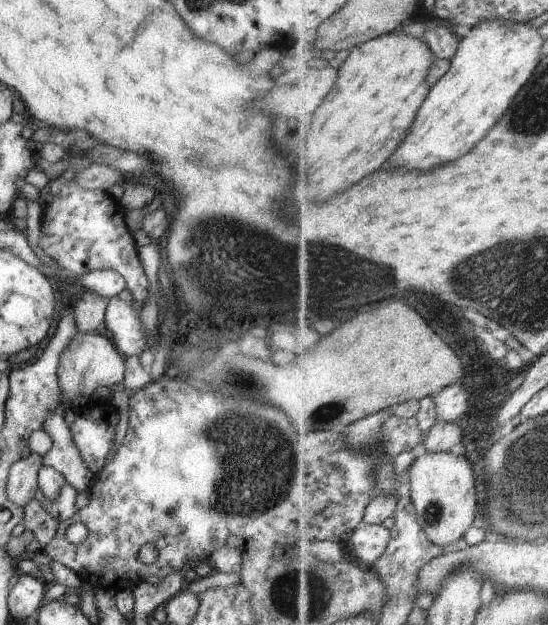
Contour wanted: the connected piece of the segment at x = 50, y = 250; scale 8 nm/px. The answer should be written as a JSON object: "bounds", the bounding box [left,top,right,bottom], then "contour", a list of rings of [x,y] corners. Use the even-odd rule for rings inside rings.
{"bounds":[37,181,148,312],"contour":[[[70,181],[54,196],[48,212],[41,212],[37,244],[46,255],[55,259],[60,269],[74,275],[80,276],[98,269],[110,269],[120,274],[131,294],[132,308],[139,312],[148,300],[148,283],[140,266],[132,232],[124,223],[124,218],[123,206],[108,197],[105,191],[84,190]]]}

